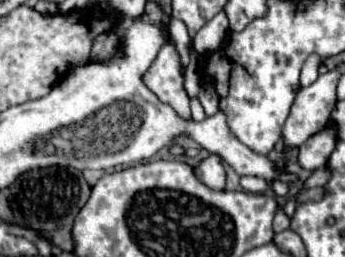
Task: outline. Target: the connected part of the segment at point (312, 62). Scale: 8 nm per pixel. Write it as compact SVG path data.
M309 56L307 58L307 62L305 62L303 70L301 70L301 86L313 84L317 80L317 76L319 76L319 72L317 72L319 70L319 64L321 64L319 56Z

